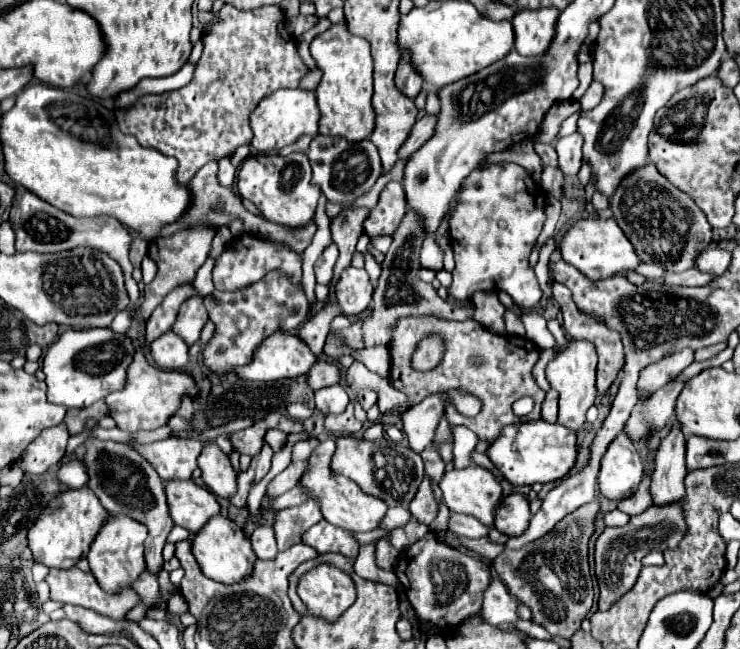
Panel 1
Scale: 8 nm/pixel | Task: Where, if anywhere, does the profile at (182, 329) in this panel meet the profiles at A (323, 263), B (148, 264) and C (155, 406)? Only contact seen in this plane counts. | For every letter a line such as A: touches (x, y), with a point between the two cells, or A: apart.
A: apart
B: apart
C: apart

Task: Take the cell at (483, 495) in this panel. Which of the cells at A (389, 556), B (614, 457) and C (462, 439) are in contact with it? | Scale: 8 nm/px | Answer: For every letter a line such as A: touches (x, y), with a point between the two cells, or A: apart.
A: apart
B: apart
C: touches (464, 467)

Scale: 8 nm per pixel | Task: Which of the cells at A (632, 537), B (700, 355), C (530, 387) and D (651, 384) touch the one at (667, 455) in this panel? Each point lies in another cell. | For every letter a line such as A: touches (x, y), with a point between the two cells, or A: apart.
A: touches (668, 503)
B: apart
C: apart
D: apart

